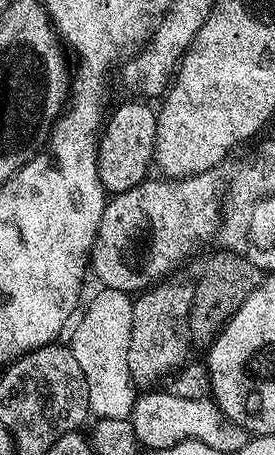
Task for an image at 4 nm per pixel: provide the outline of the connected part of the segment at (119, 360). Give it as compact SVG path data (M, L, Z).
M98 290L89 308L76 320L71 350L83 377L87 377L89 410L99 419L129 419L133 413L135 376L131 373L127 353L131 341L133 299L124 291Z

